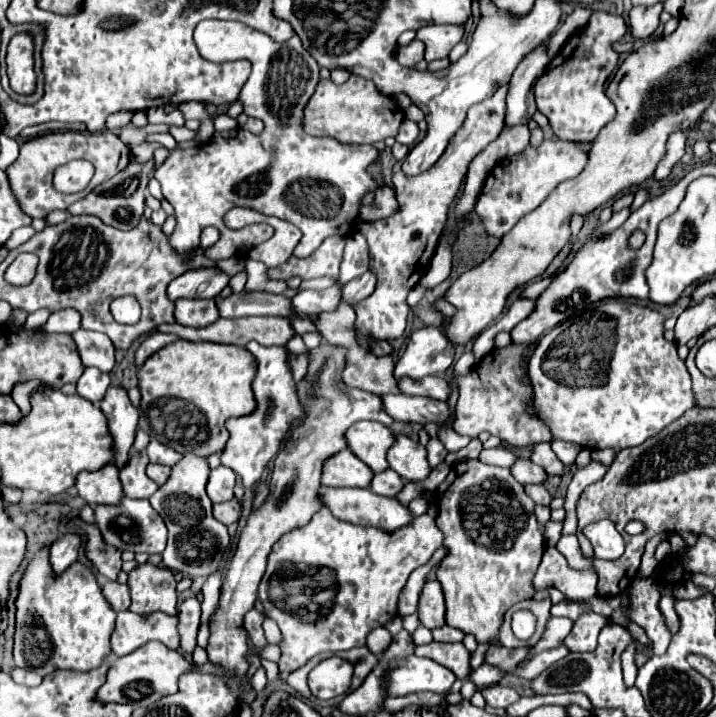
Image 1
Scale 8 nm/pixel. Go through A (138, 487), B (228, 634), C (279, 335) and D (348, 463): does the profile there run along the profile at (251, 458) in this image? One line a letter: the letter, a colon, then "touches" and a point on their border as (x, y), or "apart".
A: apart
B: touches (300, 402)
C: touches (265, 345)
D: apart

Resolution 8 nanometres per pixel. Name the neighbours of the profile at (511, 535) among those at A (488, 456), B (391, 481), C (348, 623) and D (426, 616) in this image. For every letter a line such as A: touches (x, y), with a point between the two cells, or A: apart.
A: touches (492, 464)
B: apart
C: touches (439, 529)
D: touches (444, 600)

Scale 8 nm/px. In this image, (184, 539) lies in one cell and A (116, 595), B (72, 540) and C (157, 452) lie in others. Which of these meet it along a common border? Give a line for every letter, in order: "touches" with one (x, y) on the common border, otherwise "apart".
A: apart
B: apart
C: touches (178, 461)

